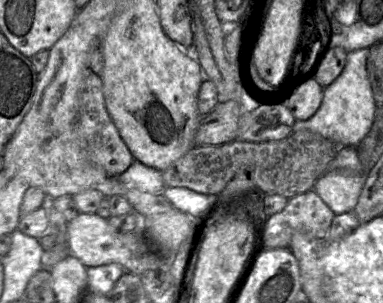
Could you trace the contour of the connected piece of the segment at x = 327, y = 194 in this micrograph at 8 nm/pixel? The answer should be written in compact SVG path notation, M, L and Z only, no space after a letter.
M327 170L314 184L313 190L335 213L353 211L365 183L364 173Z

